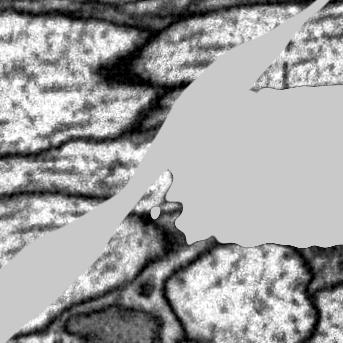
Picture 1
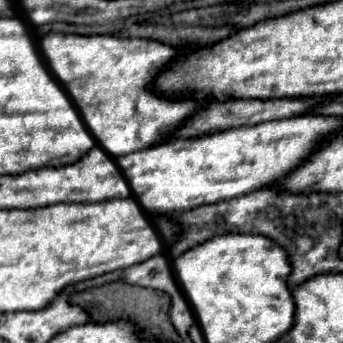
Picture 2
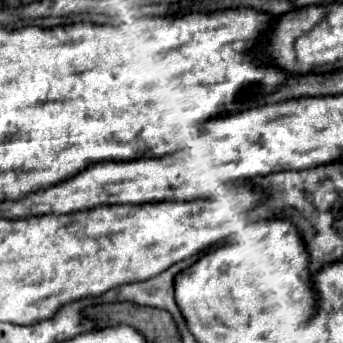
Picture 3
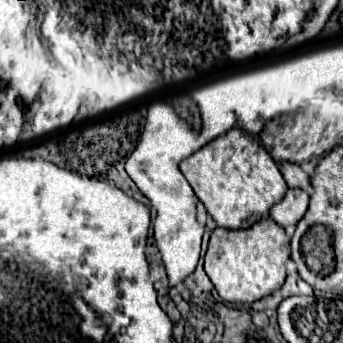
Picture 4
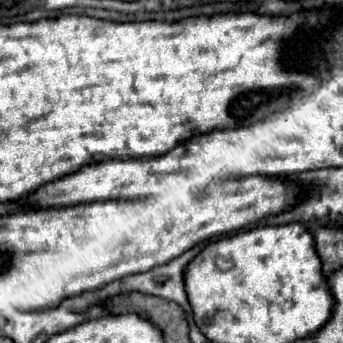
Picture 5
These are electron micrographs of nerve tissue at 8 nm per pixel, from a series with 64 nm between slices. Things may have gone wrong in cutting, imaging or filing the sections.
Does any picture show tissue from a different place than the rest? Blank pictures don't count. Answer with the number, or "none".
4

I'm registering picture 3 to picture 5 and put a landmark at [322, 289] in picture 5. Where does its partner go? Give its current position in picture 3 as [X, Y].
[314, 285]

